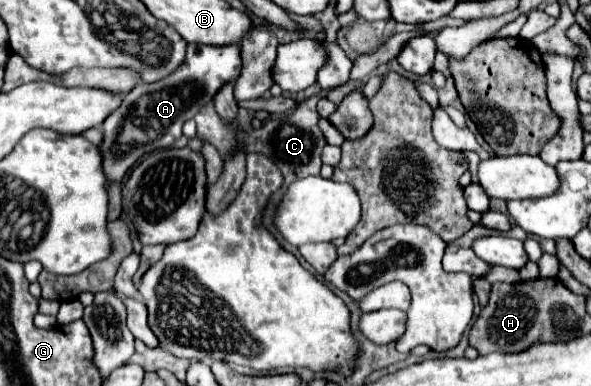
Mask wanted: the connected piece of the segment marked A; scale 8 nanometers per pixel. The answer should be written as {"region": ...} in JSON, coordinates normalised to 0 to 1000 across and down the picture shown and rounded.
{"region":[[[320,111],[313,163],[303,174],[303,184],[255,220],[252,215],[228,220],[212,246],[205,277],[191,288],[174,319],[178,365],[171,376],[171,402],[174,443],[184,474],[195,469],[205,474],[218,433],[235,407],[266,386],[269,360],[276,360],[276,386],[286,386],[306,355],[310,319],[316,308],[327,308],[340,277],[357,267],[377,220],[394,215],[404,199],[404,184],[408,184],[408,122],[401,111],[398,122],[350,122]]]}

